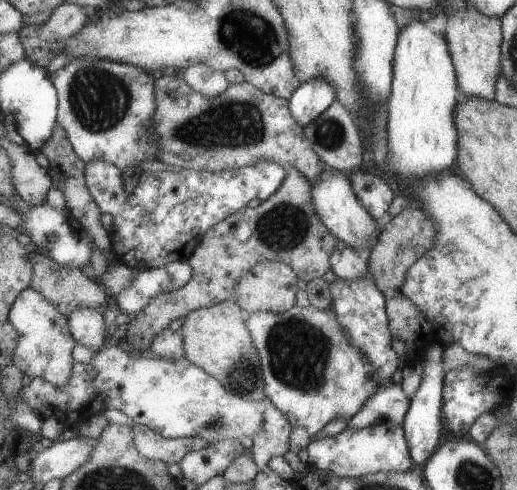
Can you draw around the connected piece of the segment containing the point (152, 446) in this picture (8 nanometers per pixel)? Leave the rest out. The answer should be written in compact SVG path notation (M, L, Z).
M134 424L134 445L137 450L148 459L163 461L166 465L178 464L189 451L207 446L207 441L199 437L168 439L159 436L153 429Z

